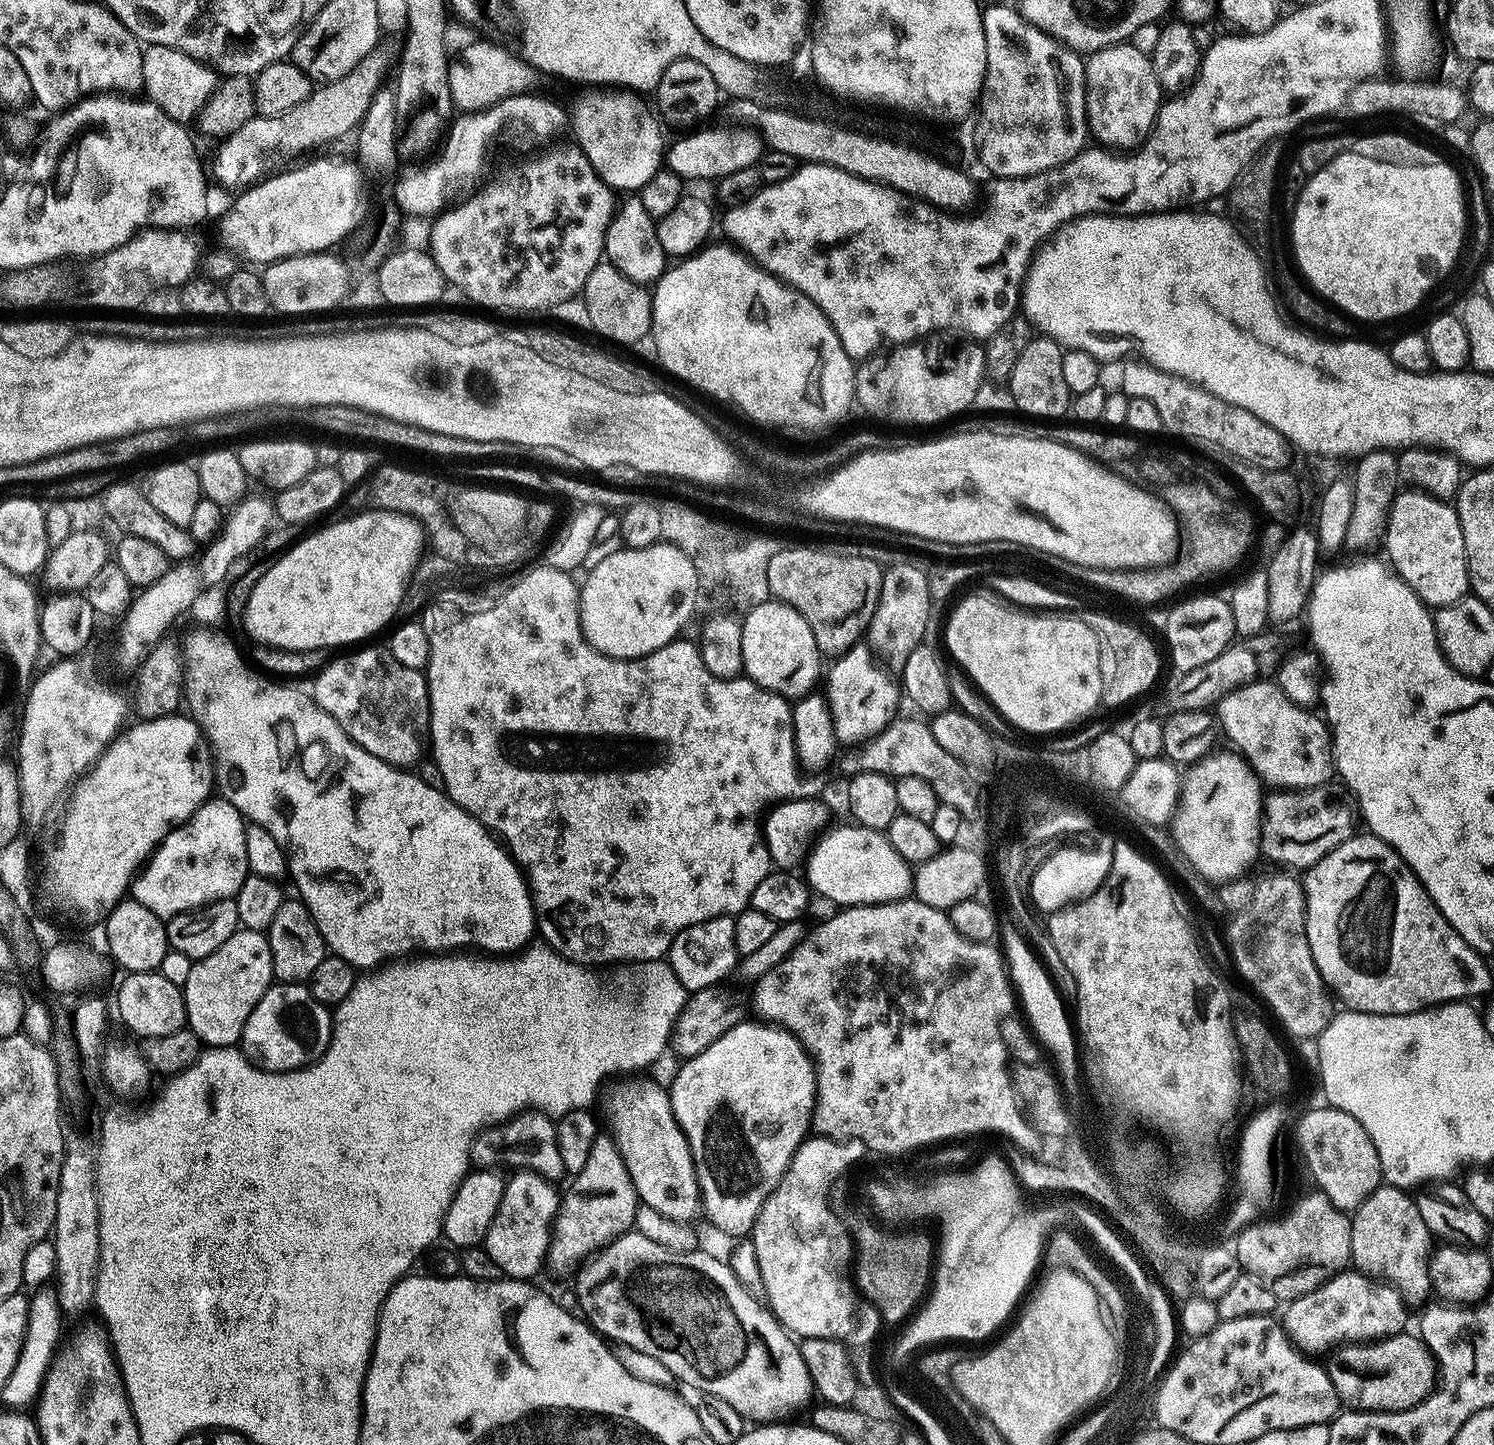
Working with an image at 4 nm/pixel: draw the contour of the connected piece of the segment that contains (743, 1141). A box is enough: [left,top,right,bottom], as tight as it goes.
[670,1022,816,1238]

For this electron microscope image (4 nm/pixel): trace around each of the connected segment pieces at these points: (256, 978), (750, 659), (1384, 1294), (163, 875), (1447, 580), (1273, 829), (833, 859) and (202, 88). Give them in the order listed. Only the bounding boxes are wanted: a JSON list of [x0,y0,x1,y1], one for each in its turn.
[[184,927,274,1048],[740,598,822,698],[1282,1270,1409,1354],[130,798,250,918],[1382,490,1470,609],[1260,786,1354,870],[806,827,914,906],[142,44,218,122]]

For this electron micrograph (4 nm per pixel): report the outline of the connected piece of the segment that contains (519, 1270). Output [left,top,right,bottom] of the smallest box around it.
[483,1172,561,1281]

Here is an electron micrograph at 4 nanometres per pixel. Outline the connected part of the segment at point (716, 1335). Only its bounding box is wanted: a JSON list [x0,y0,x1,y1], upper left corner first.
[574,1230,814,1422]

